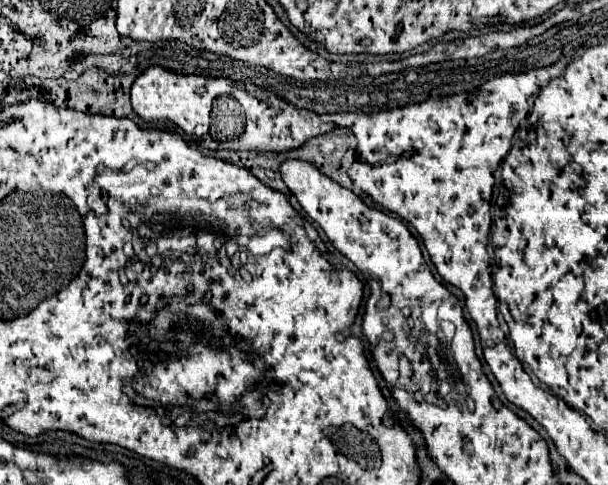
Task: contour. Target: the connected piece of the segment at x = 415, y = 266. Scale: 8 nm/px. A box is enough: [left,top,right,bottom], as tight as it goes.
[280,161,454,343]

